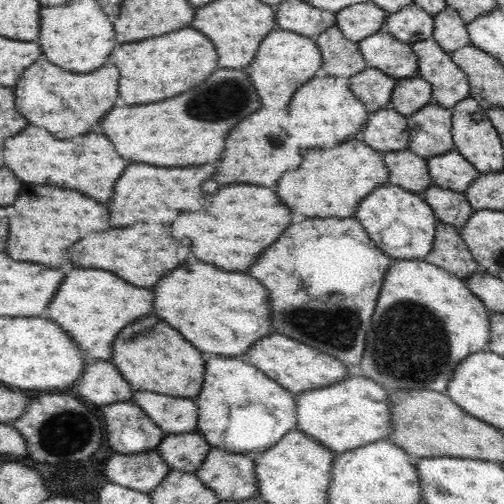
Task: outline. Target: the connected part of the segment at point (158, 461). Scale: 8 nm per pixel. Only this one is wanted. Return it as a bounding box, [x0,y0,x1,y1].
[104,450,170,493]

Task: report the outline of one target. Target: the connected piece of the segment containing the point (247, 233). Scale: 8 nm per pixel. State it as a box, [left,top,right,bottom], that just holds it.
[170,184,292,273]

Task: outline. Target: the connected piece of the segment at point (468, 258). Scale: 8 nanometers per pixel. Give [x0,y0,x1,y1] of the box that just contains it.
[424,221,481,280]

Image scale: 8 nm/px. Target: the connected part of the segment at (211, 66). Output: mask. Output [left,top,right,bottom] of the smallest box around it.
[107,27,218,106]

